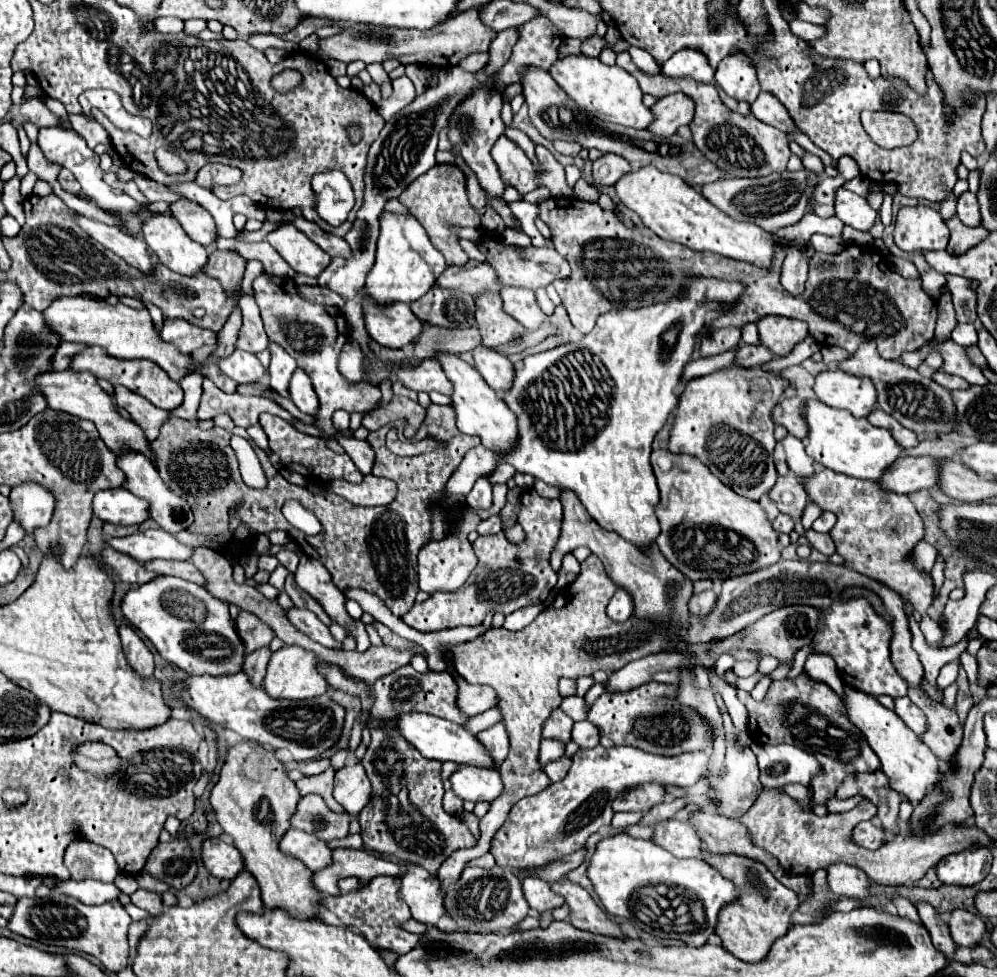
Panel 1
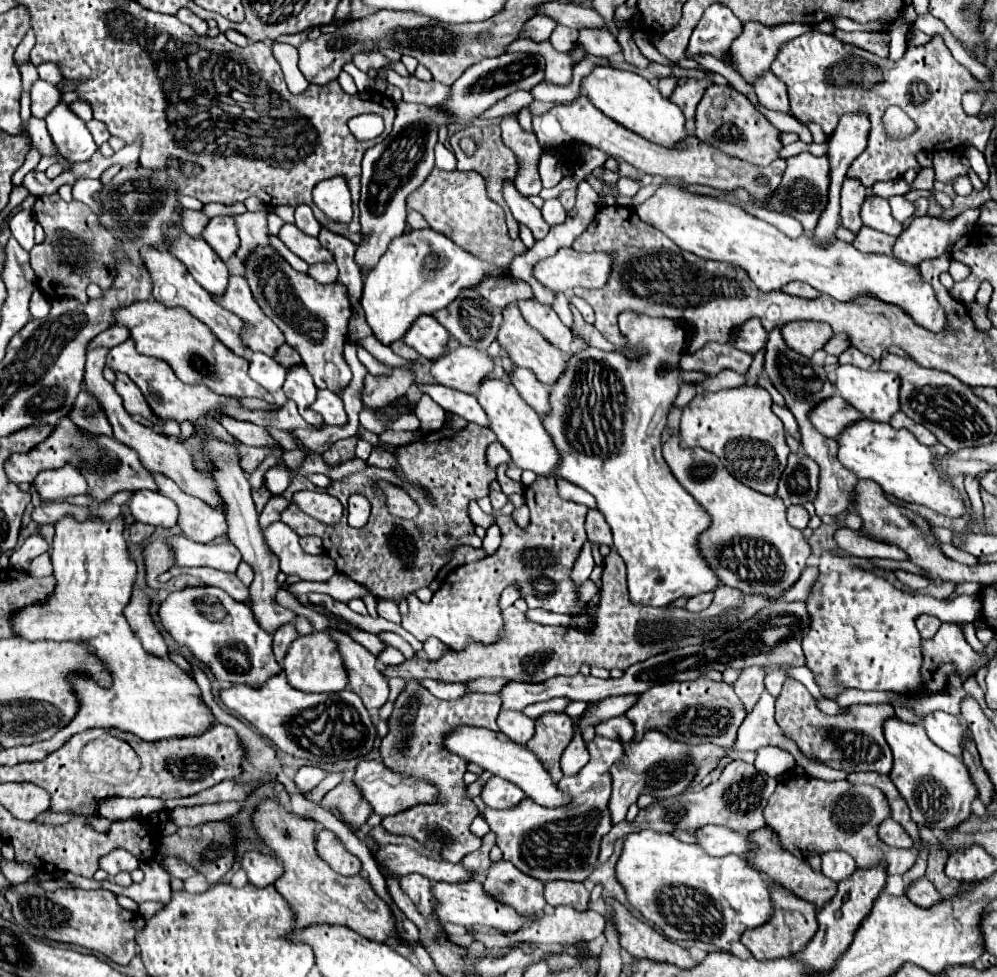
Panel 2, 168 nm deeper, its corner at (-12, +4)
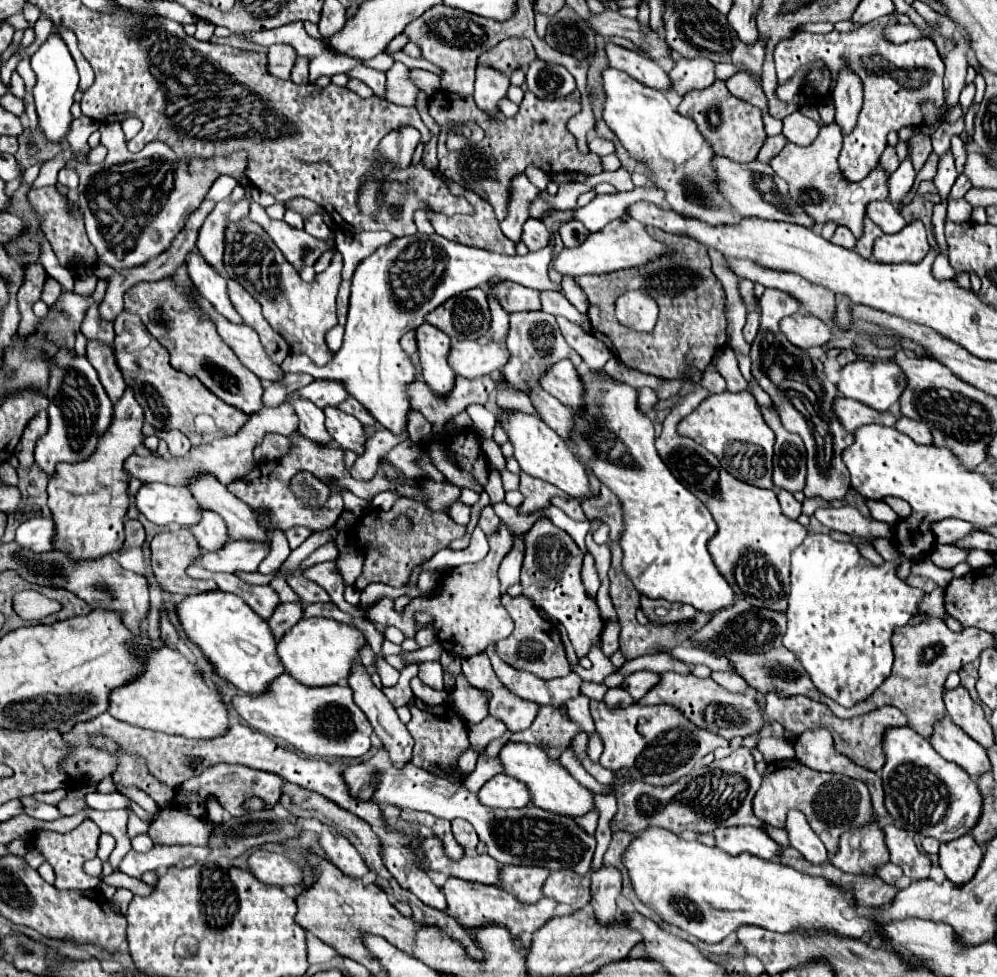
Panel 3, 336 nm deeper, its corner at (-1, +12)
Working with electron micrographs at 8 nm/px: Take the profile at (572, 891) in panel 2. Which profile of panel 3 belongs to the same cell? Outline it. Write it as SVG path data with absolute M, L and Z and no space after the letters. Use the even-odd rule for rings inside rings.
M551 871L543 885L543 895L577 911L589 903L589 881L575 871Z

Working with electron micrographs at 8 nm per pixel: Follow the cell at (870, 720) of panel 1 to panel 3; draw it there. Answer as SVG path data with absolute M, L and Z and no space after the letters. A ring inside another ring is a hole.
M893 727L887 729L883 735L883 751L885 751L885 765L881 769L883 789L885 789L885 807L889 815L895 819L895 825L907 831L915 831L923 837L935 837L941 843L957 839L973 827L981 815L981 793L977 783L967 775L965 769L957 767L951 761L945 761L929 743L929 739L921 737L911 727Z

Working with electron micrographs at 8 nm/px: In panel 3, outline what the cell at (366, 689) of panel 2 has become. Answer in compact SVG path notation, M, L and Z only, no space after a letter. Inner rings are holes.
M355 661L353 663L353 669L351 669L351 675L347 679L349 687L353 689L353 697L355 697L355 703L361 707L361 711L367 715L369 723L373 725L373 731L377 733L377 737L381 739L381 745L389 751L389 759L391 763L395 763L397 767L401 767L403 763L411 761L411 751L413 751L413 737L409 735L409 731L405 729L405 725L401 723L401 719L397 717L393 705L387 701L385 693L373 685L371 681L371 675L367 673L365 665L361 661Z

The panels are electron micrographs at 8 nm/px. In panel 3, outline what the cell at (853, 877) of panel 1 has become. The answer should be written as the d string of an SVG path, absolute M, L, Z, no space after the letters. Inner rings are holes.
M789 811L785 829L789 833L791 847L801 851L801 855L805 859L809 859L809 863L825 863L829 859L825 845L815 835L815 831L809 827L809 823L801 811Z

